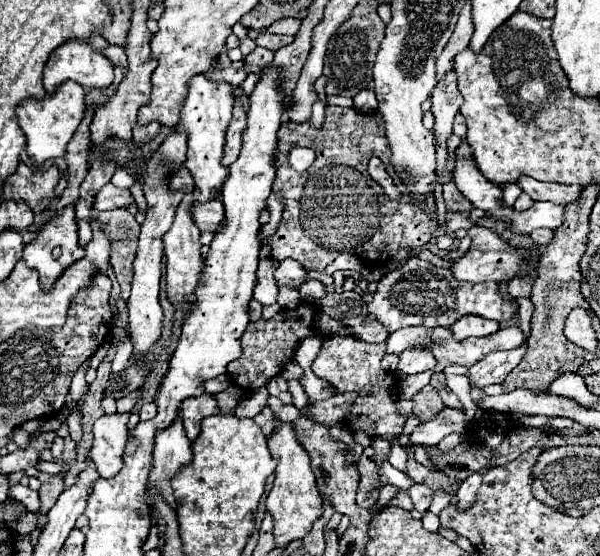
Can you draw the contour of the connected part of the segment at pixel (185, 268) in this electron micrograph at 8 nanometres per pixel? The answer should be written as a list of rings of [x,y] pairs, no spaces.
[[[184,167],[176,175],[172,175],[170,185],[172,185],[172,189],[186,189],[188,191],[176,209],[176,219],[174,219],[170,231],[162,237],[164,251],[166,251],[164,253],[164,257],[166,257],[166,295],[174,307],[176,303],[186,303],[186,305],[196,303],[196,283],[200,283],[200,271],[204,271],[204,261],[200,255],[200,247],[202,247],[200,229],[196,227],[196,223],[192,221],[192,215],[190,215],[190,209],[194,205],[194,191],[192,191],[194,179],[188,173],[188,169]]]

